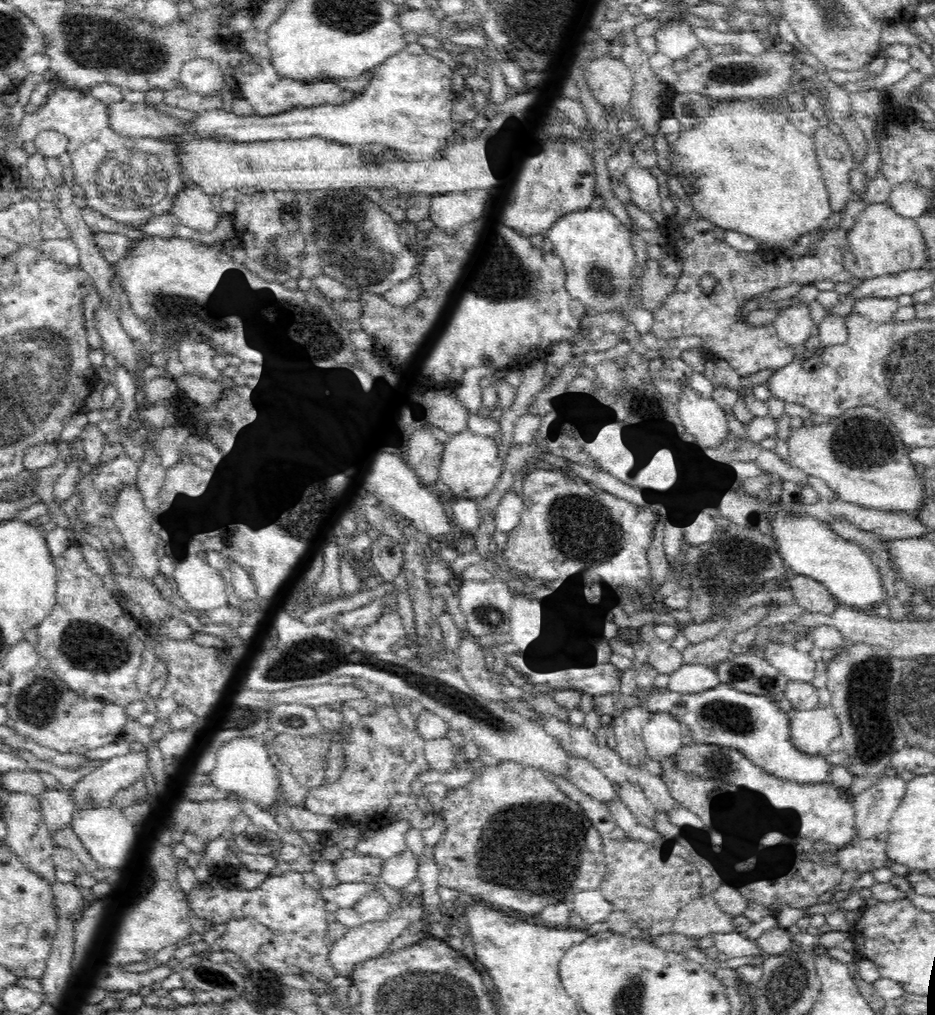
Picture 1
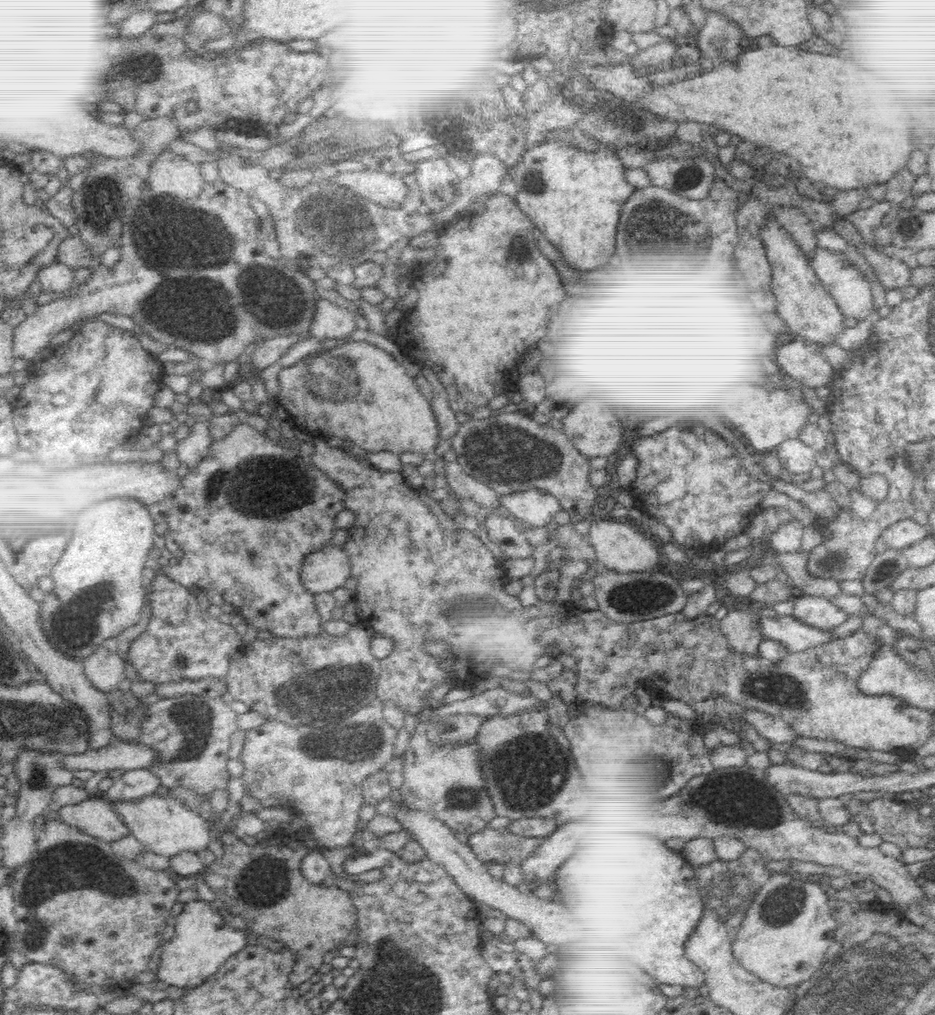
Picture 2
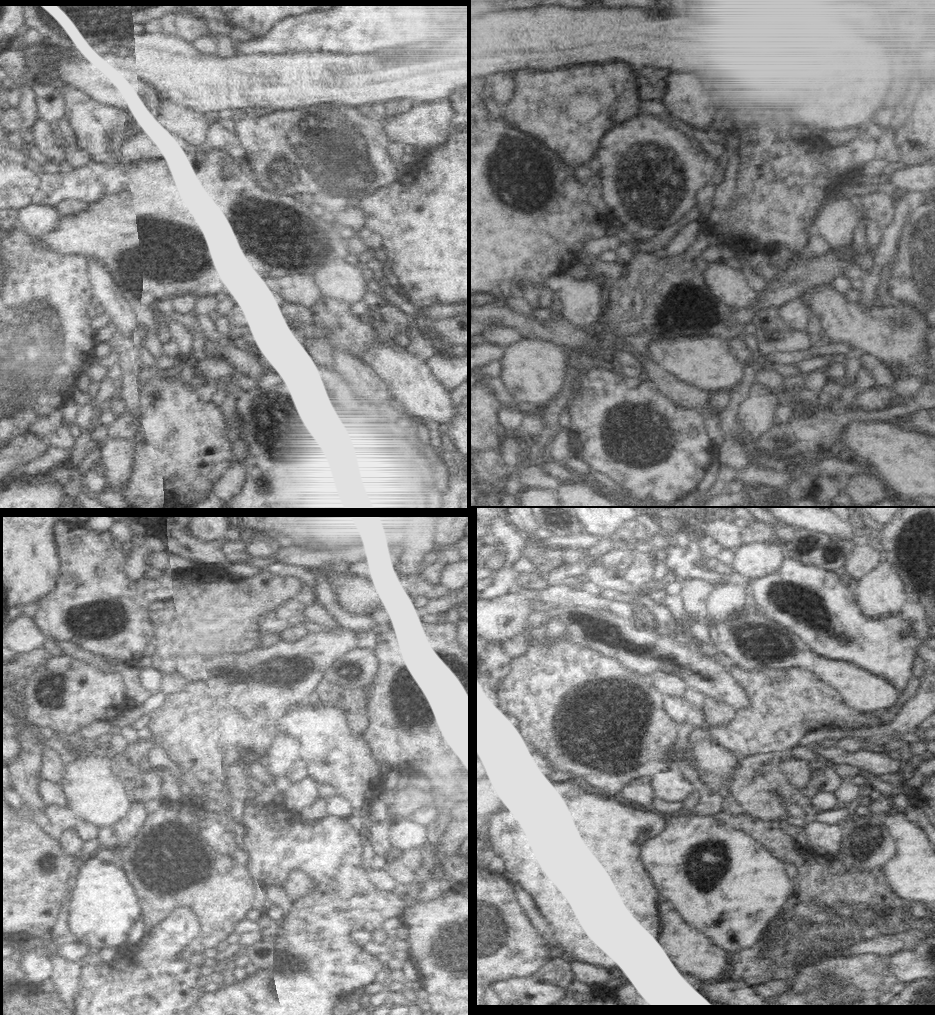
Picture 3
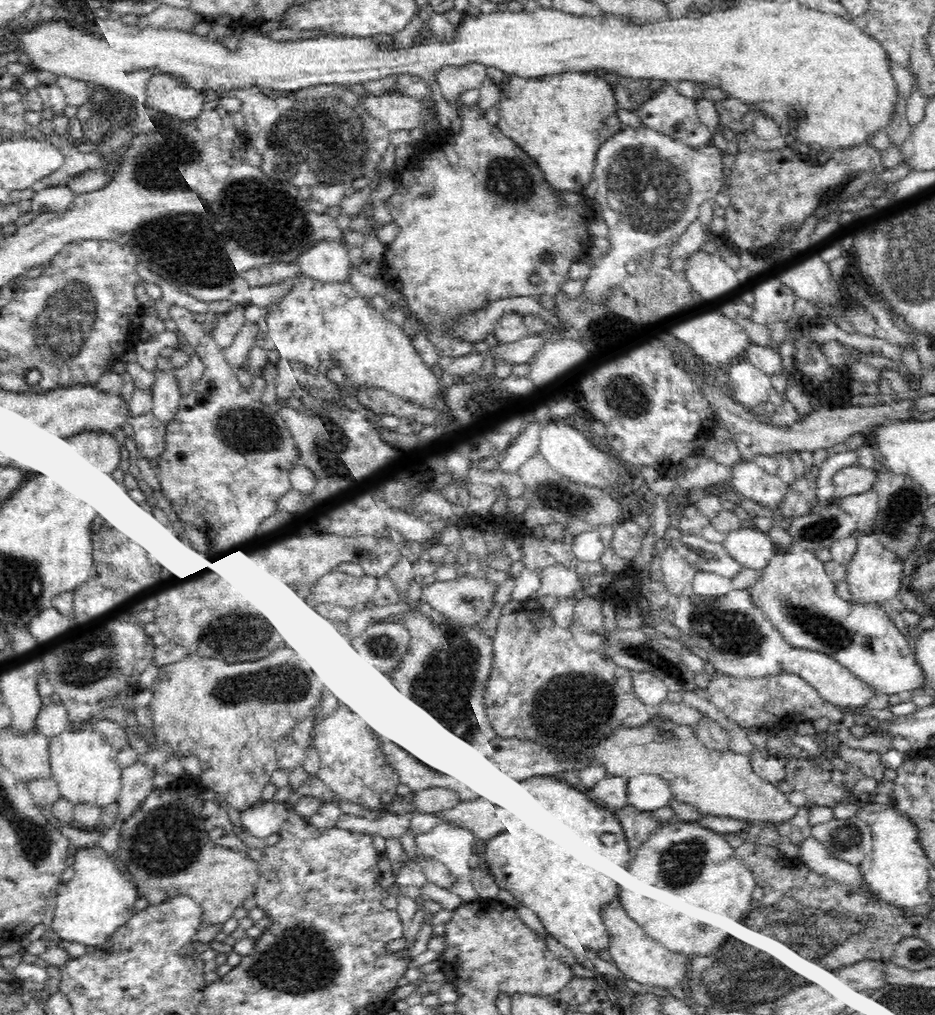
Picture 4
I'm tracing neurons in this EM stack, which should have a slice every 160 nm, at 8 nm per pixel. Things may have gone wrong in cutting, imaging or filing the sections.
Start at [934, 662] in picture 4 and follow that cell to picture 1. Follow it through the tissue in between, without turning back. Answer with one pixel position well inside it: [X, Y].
[925, 834]

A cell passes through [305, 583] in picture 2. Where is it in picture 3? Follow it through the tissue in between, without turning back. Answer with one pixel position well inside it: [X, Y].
[211, 522]

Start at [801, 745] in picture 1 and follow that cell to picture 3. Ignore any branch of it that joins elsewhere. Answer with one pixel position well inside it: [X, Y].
[881, 593]

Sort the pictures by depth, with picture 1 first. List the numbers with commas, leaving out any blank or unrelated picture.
1, 3, 4, 2

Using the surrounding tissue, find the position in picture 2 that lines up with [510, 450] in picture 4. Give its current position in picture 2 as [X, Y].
[566, 560]

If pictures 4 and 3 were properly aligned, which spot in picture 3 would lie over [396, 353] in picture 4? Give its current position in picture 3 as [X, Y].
[392, 348]

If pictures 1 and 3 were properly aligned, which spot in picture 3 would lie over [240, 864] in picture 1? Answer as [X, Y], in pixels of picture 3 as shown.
[292, 820]

